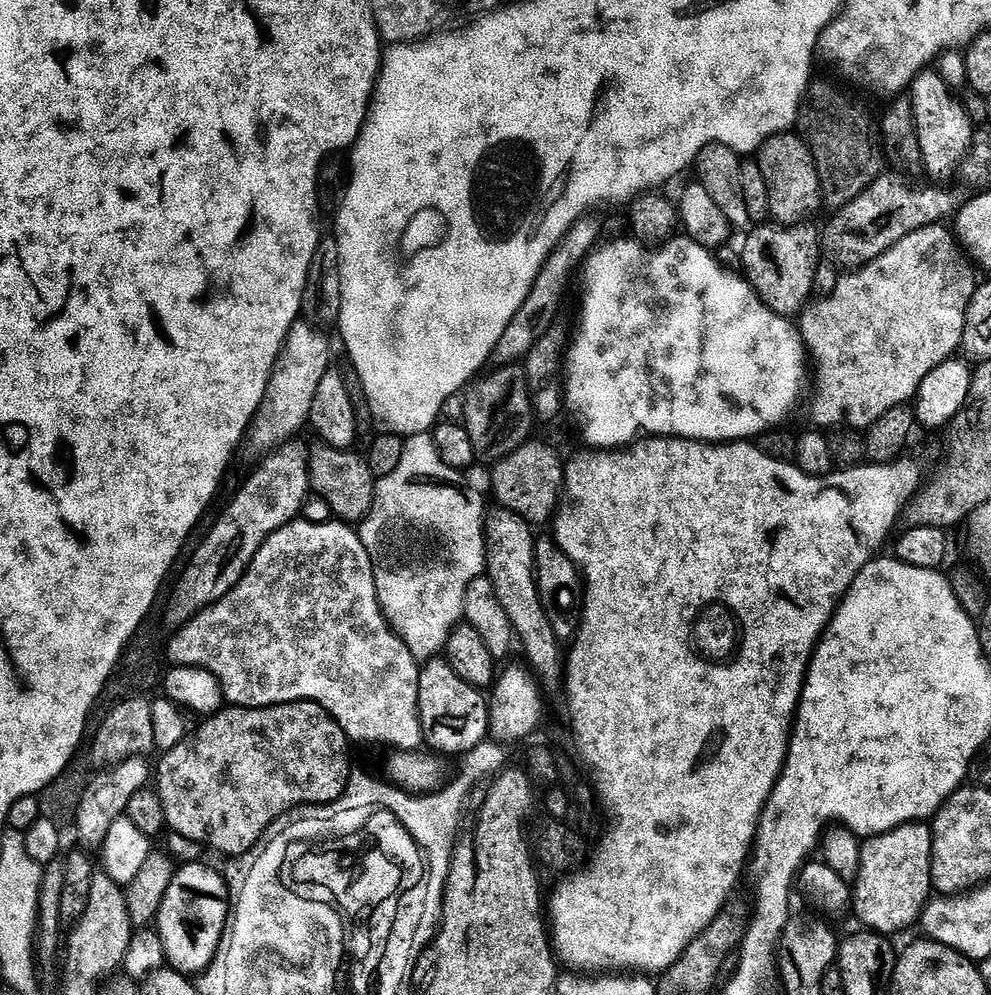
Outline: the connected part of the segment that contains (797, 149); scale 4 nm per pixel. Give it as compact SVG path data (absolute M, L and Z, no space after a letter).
M777 134L767 140L756 154L758 178L767 188L769 217L775 225L792 228L821 209L820 183L813 156L803 140L794 134Z

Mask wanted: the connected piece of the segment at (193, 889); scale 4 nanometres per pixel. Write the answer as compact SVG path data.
M180 871L173 875L162 898L154 929L161 938L167 967L193 978L199 972L207 973L221 951L224 929L230 919L230 892L228 896L228 888L216 872Z

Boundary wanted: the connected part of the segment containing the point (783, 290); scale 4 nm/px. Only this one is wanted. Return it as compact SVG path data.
M769 227L749 234L740 252L741 273L753 292L776 315L792 318L809 303L808 295L816 284L816 248L791 236L791 231Z

